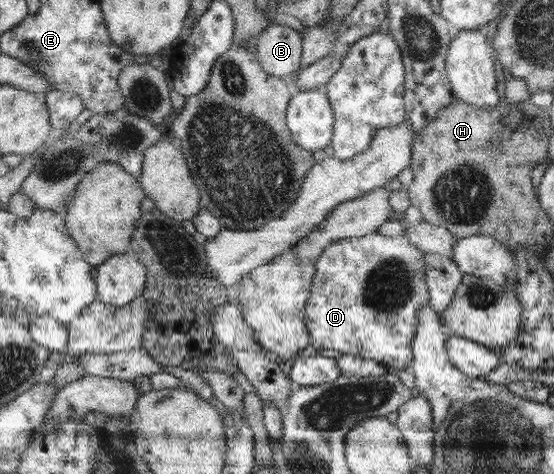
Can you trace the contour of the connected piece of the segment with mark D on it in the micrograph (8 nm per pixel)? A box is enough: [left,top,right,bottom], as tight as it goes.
[305,233,431,371]

